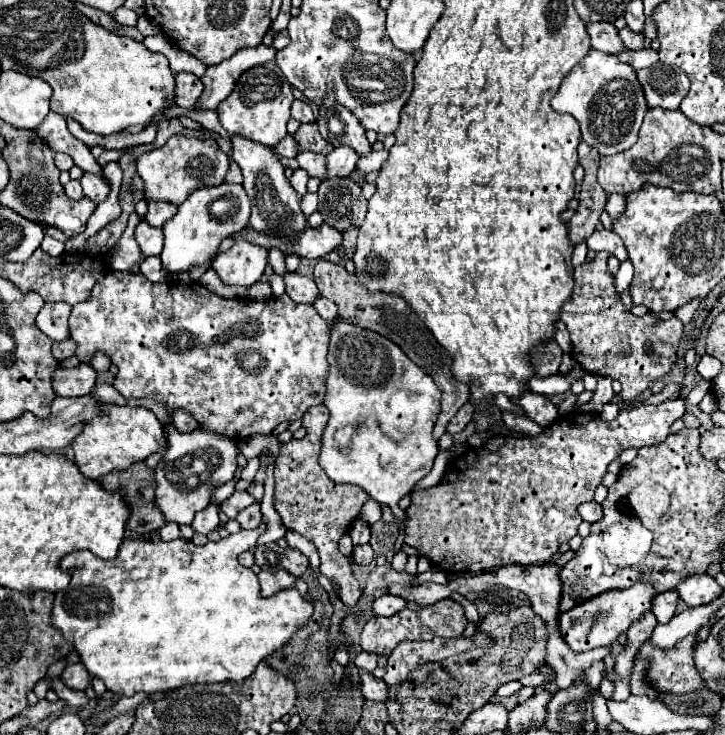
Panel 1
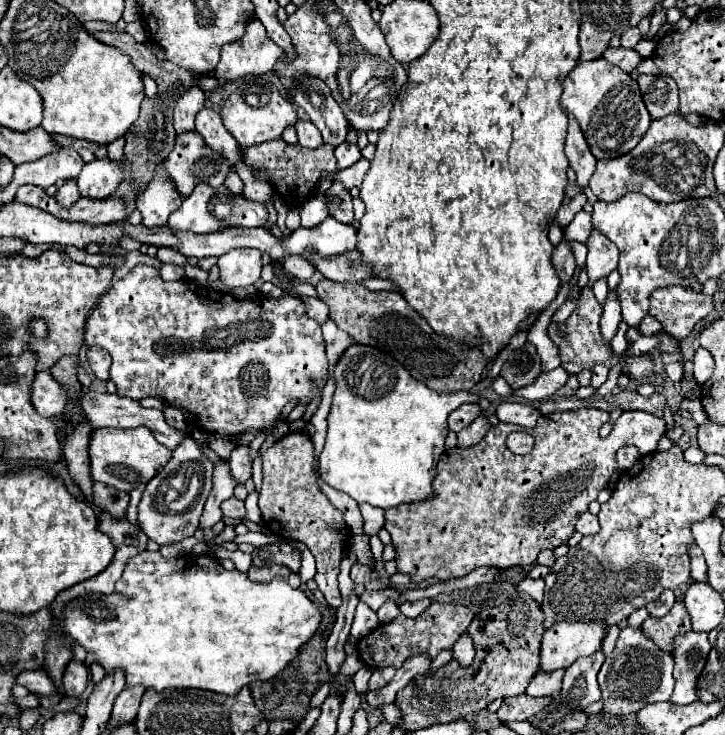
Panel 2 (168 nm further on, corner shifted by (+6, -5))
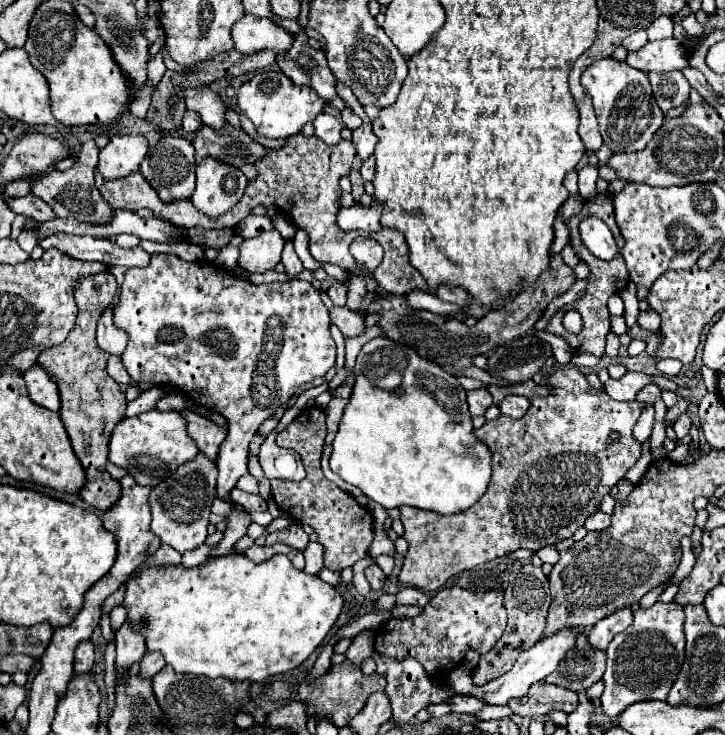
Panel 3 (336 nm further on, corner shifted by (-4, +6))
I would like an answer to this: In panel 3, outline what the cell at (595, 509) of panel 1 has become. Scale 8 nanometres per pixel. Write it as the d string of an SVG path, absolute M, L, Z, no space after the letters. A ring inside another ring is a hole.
M603 511L593 513L593 515L587 517L587 521L585 521L585 529L587 529L587 531L603 531L603 529L607 529L609 525L611 525L611 517L609 517L607 513L603 513Z

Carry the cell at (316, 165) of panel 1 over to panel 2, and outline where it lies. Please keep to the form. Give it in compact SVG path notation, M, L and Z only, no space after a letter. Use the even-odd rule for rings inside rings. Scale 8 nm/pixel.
M361 158L361 160L359 160L357 164L353 164L351 168L339 170L339 172L333 176L333 180L341 180L347 190L359 188L361 182L363 182L363 176L365 176L367 170L369 170L369 164L371 164L371 162L369 162L367 158Z

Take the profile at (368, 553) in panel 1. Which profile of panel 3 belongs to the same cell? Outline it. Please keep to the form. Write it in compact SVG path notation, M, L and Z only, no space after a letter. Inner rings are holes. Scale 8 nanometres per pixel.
M373 563L373 565L369 565L367 569L365 569L365 575L367 575L367 581L369 581L369 585L371 585L371 589L381 589L383 587L383 583L385 583L385 573L381 571L381 567L377 565L377 563Z

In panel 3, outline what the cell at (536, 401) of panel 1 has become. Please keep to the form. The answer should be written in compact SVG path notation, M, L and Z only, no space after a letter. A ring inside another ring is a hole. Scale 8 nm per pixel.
M509 395L509 397L505 397L499 403L499 409L501 409L503 415L513 417L513 419L519 419L519 417L523 417L527 413L529 399L527 397L519 397L519 395Z

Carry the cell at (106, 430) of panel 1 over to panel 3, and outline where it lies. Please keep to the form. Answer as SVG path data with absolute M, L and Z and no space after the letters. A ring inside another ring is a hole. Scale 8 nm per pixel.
M151 409L137 417L125 417L115 425L109 443L109 461L127 469L135 483L149 487L167 479L181 463L193 459L197 453L199 449L187 437L185 421L177 411L163 413L159 409Z

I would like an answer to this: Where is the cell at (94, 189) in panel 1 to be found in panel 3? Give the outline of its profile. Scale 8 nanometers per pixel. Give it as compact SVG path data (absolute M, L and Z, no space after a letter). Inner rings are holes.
M115 135L99 151L97 171L103 179L119 179L135 173L147 153L147 139L141 135Z

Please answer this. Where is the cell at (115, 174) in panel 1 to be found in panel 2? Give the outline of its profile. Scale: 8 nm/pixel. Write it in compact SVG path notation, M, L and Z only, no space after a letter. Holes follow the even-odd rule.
M125 138L113 140L113 144L107 146L107 156L111 160L123 160L123 148L125 148Z

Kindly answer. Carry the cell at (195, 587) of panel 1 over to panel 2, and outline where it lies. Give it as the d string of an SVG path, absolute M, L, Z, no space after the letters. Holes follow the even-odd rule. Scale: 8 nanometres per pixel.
M143 552L129 560L109 596L87 596L65 610L67 634L87 652L95 652L105 672L123 670L127 684L141 684L157 692L165 688L199 688L227 696L235 696L251 682L265 682L283 672L319 624L321 610L303 590L291 588L279 576L265 584L253 582L239 570L225 570L211 554L163 558L159 552Z

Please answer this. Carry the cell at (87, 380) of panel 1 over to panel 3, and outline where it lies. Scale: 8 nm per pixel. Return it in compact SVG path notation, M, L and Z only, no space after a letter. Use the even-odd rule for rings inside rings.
M35 365L33 369L29 369L23 375L23 379L27 383L31 401L35 401L39 407L59 411L59 405L61 405L59 389L55 385L55 379L47 373L47 369L43 369L43 365Z

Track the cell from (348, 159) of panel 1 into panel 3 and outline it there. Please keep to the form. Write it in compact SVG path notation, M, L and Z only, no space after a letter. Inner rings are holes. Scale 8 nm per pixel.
M361 125L359 129L353 131L353 145L355 145L357 155L361 159L367 159L369 155L373 155L373 149L377 145L377 137L371 131L371 125Z

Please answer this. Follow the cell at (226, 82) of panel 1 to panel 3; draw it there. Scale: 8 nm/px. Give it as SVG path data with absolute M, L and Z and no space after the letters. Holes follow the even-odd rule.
M245 15L237 25L233 25L233 41L235 51L243 55L253 55L265 49L279 53L287 53L291 49L293 35L273 23L271 19L261 19L255 15Z

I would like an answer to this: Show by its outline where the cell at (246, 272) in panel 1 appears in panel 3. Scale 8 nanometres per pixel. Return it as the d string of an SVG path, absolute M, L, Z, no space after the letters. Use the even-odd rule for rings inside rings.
M263 231L261 235L253 237L253 239L245 239L239 247L241 255L239 255L239 267L247 273L265 273L269 269L273 269L279 259L281 259L281 251L283 251L283 237L279 235L279 231Z

